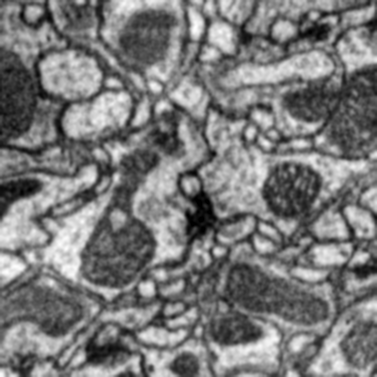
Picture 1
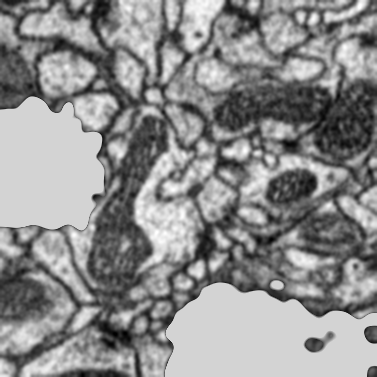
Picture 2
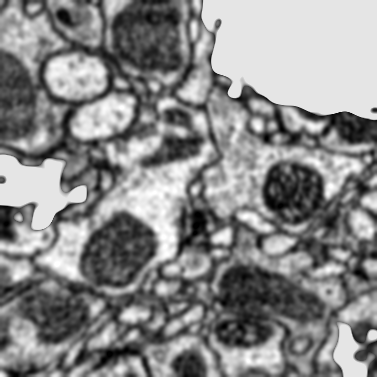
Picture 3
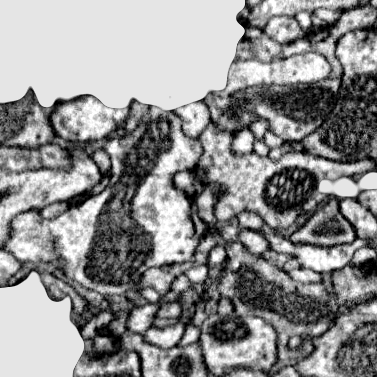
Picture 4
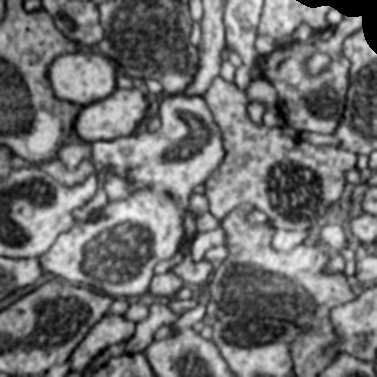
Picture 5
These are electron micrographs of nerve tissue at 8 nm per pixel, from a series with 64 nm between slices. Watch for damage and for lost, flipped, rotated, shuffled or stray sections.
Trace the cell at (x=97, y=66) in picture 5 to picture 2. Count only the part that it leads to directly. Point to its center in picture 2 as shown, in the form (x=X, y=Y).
(x=64, y=72)

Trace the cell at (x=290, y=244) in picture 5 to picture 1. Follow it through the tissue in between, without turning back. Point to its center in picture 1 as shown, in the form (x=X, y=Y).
(x=262, y=245)

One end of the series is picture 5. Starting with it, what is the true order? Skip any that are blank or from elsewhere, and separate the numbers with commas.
5, 3, 1, 4, 2

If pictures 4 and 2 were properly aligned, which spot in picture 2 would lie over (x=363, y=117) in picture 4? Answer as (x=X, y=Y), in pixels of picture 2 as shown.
(x=363, y=117)

